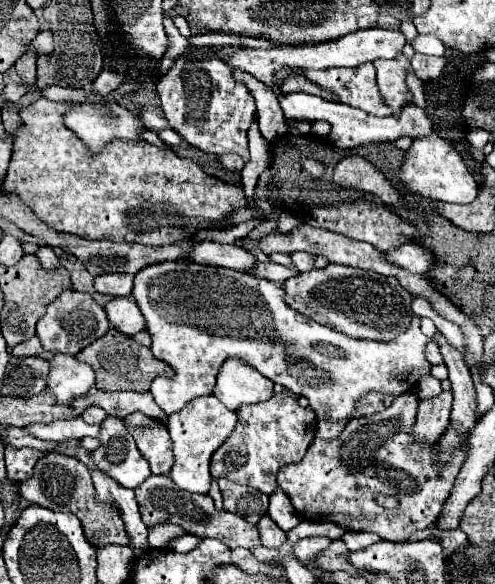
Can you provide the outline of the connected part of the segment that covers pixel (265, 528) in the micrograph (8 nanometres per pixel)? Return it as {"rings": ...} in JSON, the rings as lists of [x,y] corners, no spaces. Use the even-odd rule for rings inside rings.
{"rings":[[[269,515],[261,517],[261,521],[257,523],[257,529],[259,529],[259,535],[261,535],[261,545],[263,547],[277,549],[277,547],[281,547],[287,541],[285,531],[279,529],[279,525]]]}

